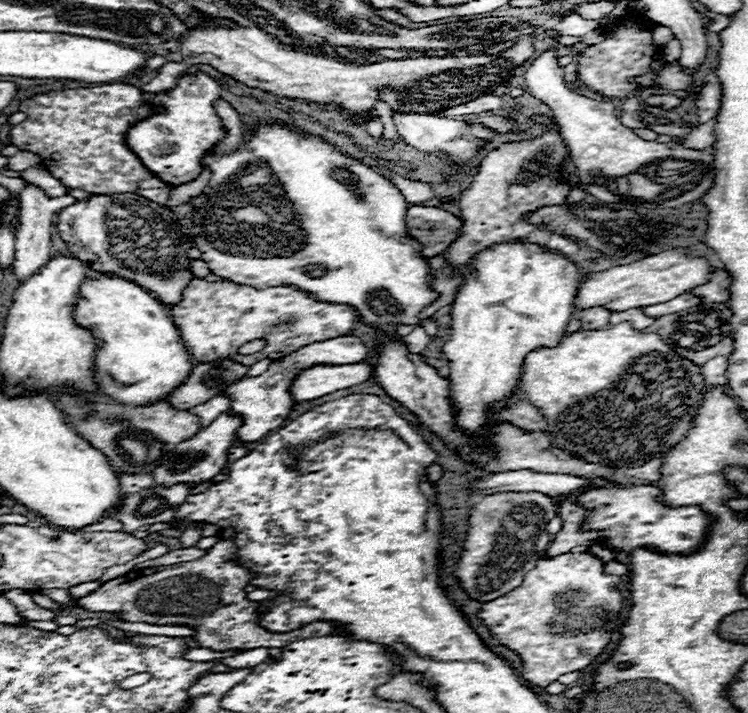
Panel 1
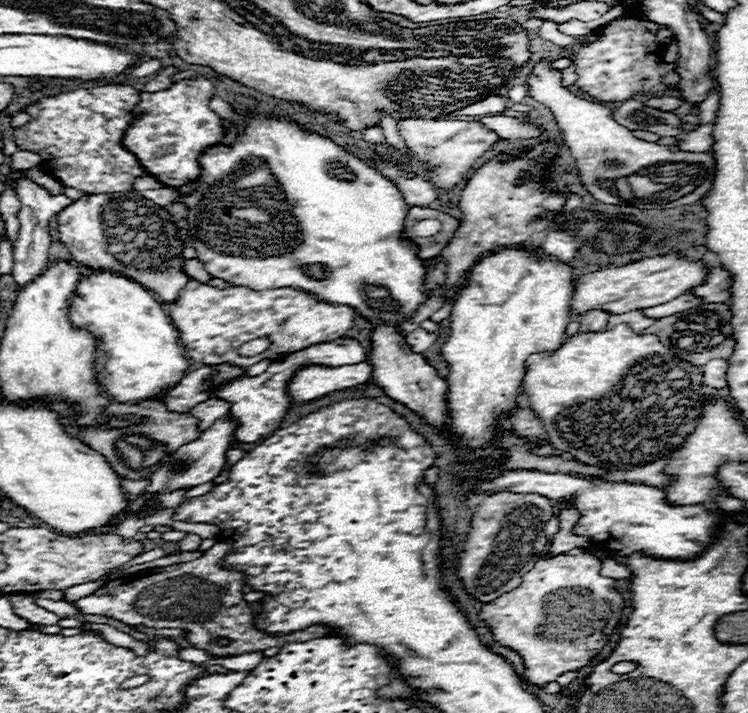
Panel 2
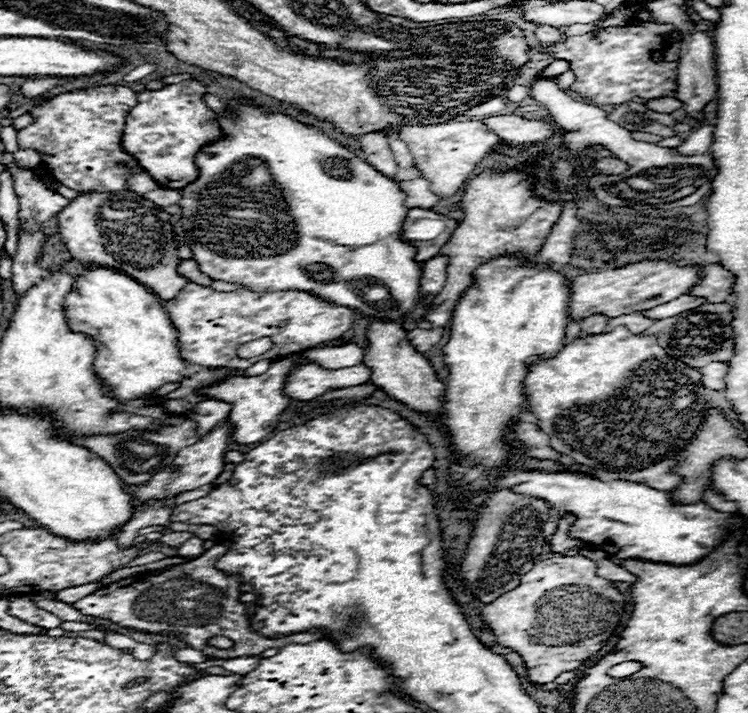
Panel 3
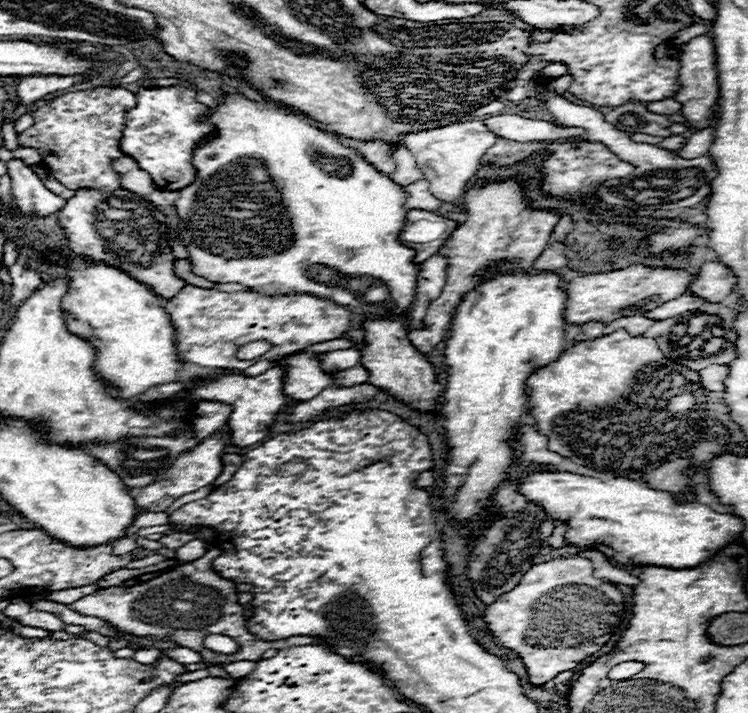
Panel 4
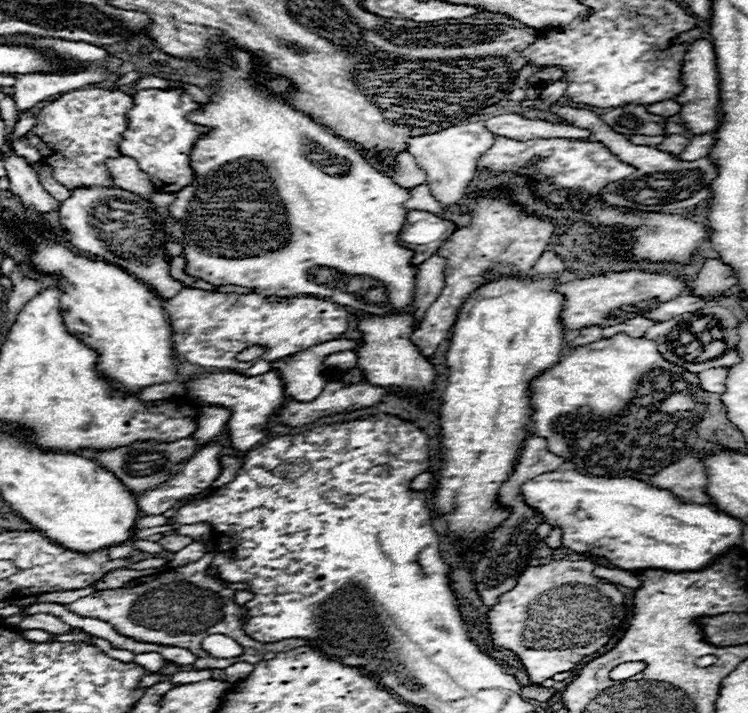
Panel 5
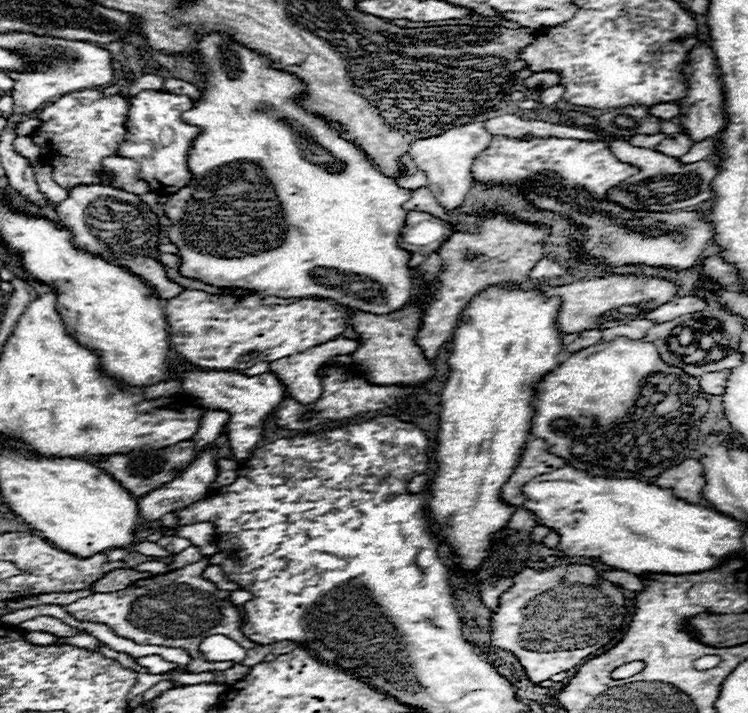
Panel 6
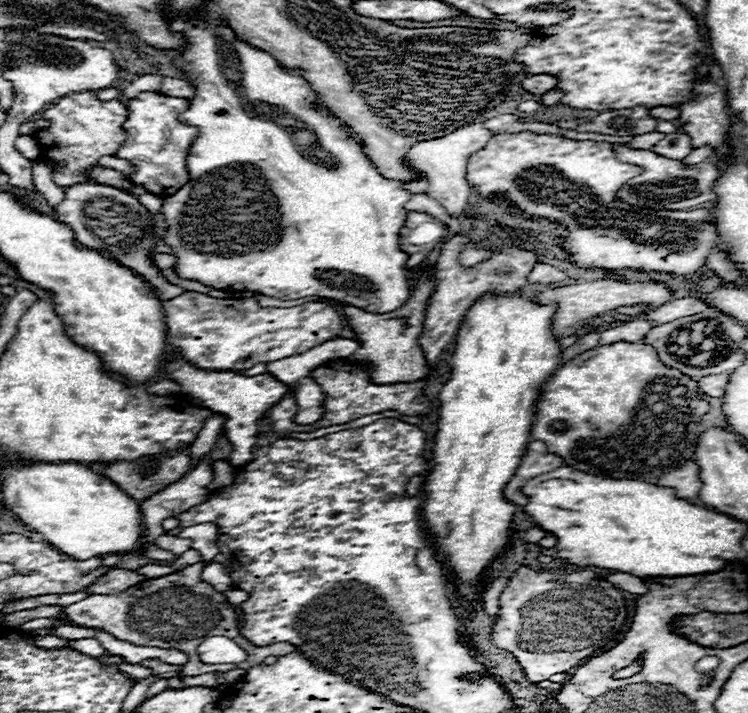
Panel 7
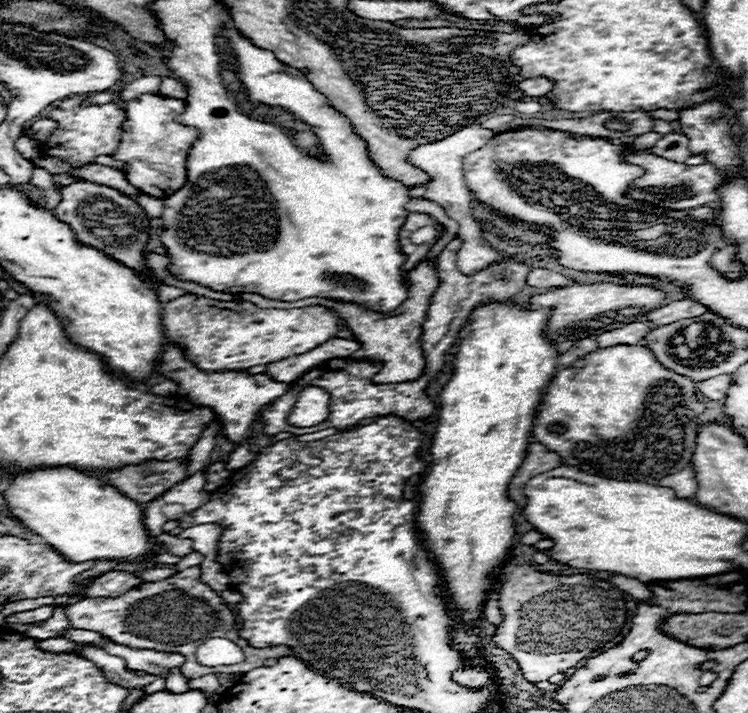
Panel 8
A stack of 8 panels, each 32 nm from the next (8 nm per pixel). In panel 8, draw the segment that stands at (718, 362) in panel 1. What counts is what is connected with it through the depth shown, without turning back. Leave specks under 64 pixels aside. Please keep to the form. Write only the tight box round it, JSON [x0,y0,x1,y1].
[696,376,732,400]

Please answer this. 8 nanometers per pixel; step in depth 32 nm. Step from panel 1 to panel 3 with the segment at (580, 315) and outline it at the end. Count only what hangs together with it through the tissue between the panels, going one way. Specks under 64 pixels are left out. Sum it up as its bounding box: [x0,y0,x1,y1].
[578,316,606,336]

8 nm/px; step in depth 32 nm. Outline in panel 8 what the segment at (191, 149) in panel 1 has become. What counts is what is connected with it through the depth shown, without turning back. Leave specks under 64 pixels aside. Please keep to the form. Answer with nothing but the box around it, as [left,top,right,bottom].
[110,94,198,200]

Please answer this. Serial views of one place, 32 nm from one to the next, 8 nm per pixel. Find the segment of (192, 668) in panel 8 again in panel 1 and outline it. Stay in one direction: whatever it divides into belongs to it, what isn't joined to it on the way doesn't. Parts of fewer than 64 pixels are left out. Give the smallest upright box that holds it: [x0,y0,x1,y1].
[78,540,332,652]

